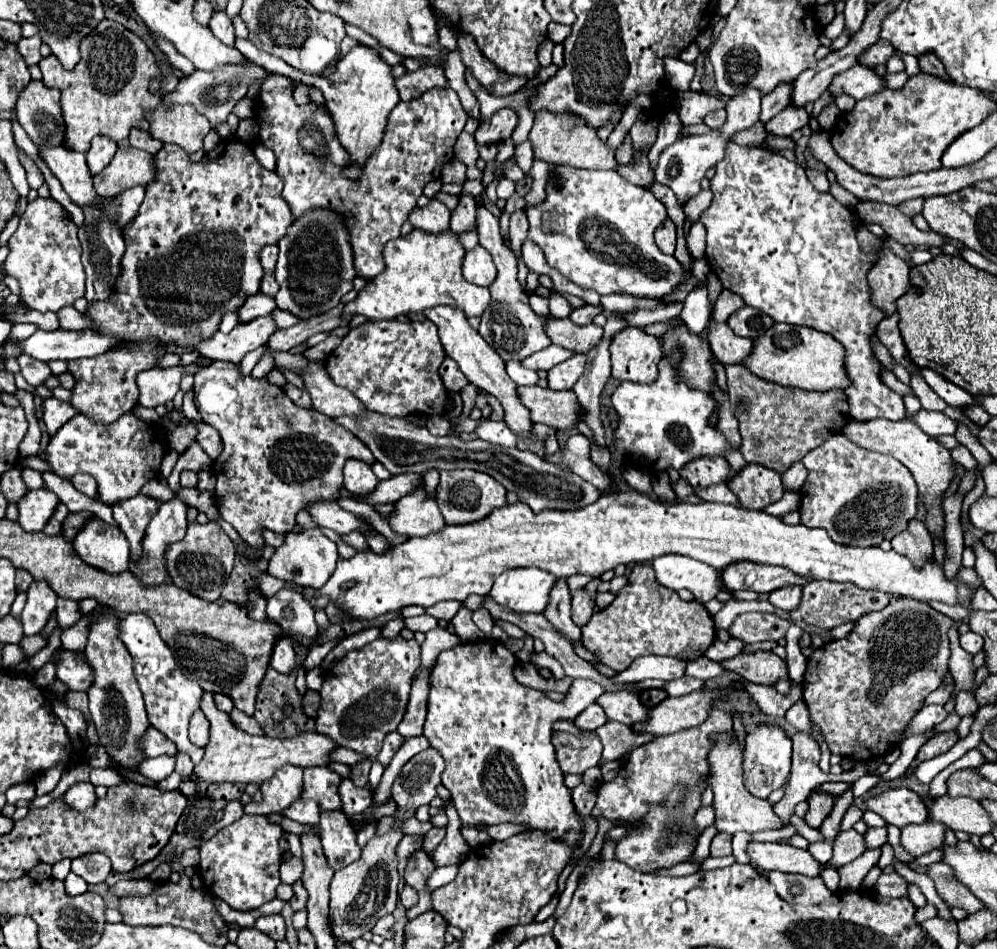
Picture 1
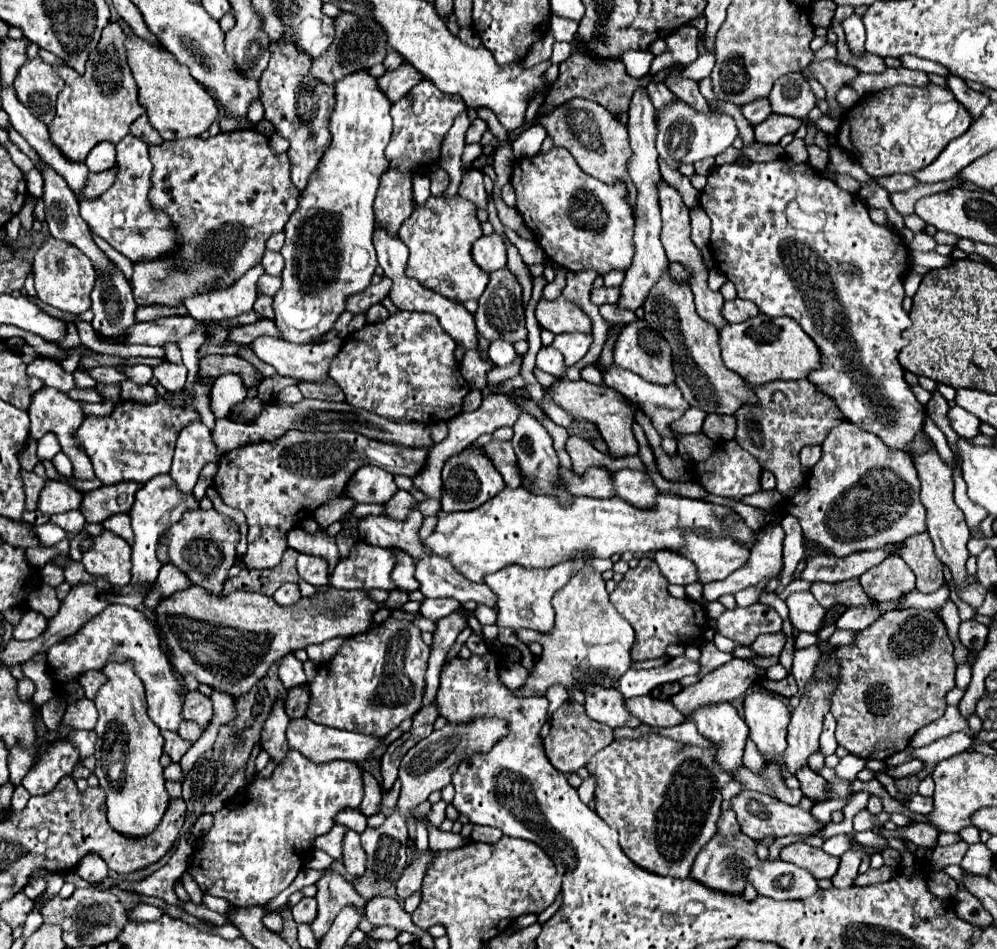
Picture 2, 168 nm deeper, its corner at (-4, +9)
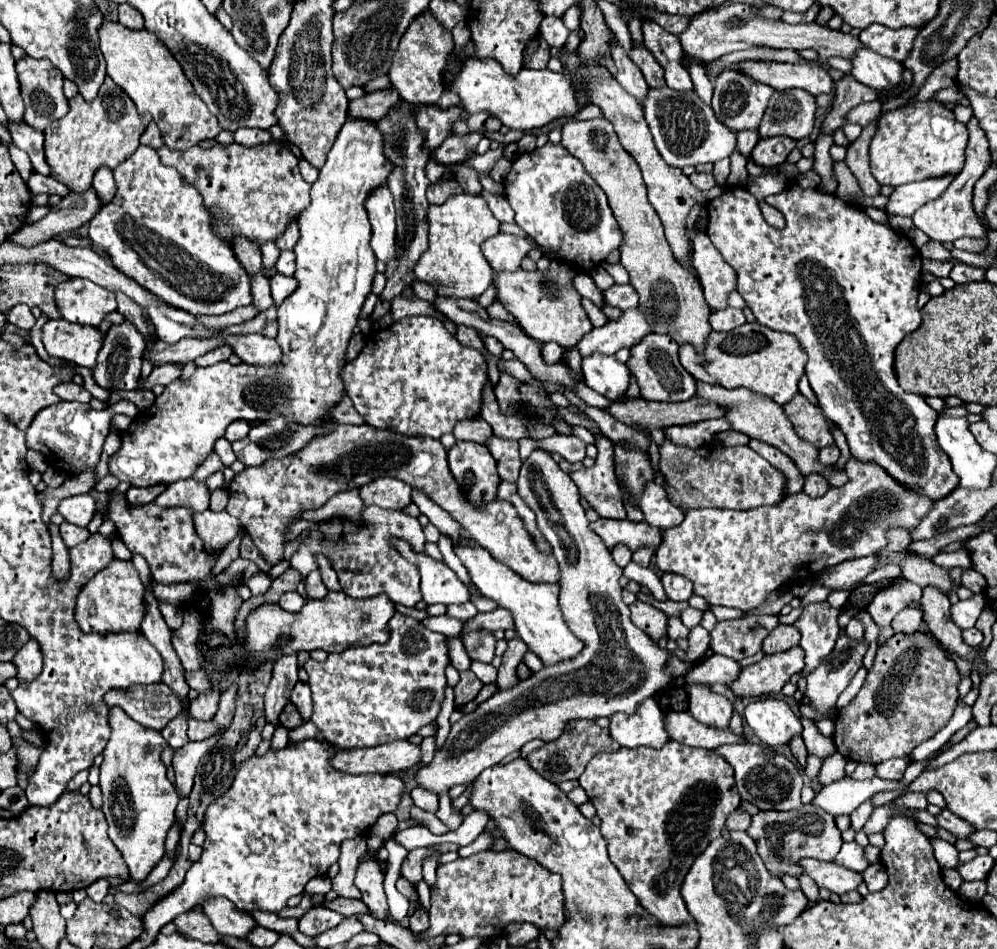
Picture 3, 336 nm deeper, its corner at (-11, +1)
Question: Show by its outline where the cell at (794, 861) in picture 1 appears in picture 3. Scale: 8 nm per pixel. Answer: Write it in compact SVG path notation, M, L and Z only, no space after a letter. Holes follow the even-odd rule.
M802 858L800 860L802 870L816 880L820 888L826 888L834 894L846 894L850 890L856 890L862 882L862 876L854 870L846 870L834 862L820 862L814 858Z

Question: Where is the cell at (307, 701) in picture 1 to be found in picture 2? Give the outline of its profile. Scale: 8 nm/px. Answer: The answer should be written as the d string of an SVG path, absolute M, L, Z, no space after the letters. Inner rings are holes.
M297 686L287 692L285 700L285 712L289 718L303 718L309 704L309 690L307 686Z

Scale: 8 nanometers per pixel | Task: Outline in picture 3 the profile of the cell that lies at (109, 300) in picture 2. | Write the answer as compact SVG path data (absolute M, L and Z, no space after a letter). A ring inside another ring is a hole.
M124 318L122 324L112 324L104 336L102 350L98 352L98 364L92 370L94 380L106 390L110 390L110 388L122 388L122 390L138 388L144 348L146 348L144 336L142 336L142 332L138 332L138 328L134 324L130 324L130 320Z

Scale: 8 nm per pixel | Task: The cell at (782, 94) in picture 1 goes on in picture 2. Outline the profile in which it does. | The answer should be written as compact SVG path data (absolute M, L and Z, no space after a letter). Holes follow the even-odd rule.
M763 98L763 100L755 100L751 104L745 104L741 108L743 116L747 118L747 122L751 126L757 126L759 122L763 122L767 116L771 116L771 108L769 108L769 102Z

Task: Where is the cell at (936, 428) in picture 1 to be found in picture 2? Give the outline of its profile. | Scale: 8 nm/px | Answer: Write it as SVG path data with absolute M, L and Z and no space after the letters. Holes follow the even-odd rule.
M953 406L949 410L949 420L951 420L951 428L963 438L975 438L977 434L981 434L979 430L981 420L977 420L971 412L963 410L961 406Z

